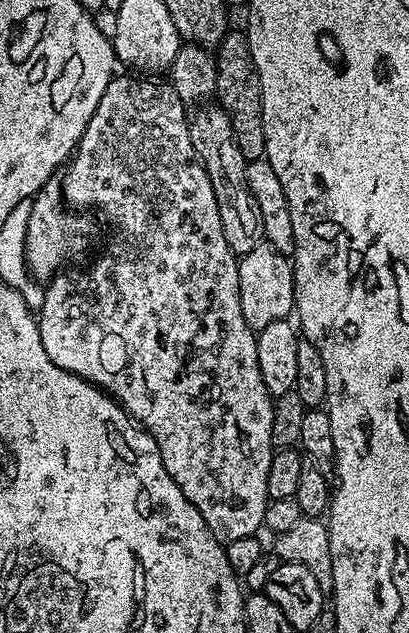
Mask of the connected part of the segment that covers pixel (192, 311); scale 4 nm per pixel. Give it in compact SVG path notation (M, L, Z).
M140 75L120 76L113 76L106 91L102 91L102 99L98 99L98 107L90 123L86 123L86 131L67 162L68 174L62 177L65 202L72 207L81 205L84 209L100 205L105 223L112 225L112 238L108 241L108 250L89 267L88 273L61 271L47 282L44 302L38 310L42 347L46 347L46 355L50 355L58 367L86 379L103 389L109 397L116 398L120 406L150 434L154 443L158 443L166 471L175 478L186 499L198 508L210 533L221 544L227 545L236 539L255 536L263 526L265 507L270 500L266 480L274 452L271 443L274 398L263 382L261 368L258 367L257 334L248 327L246 319L242 319L242 303L238 299L238 257L232 252L230 244L226 243L214 187L204 170L203 161L197 159L190 143L184 101L173 91L171 84L159 85L156 82L159 80L145 79Z

